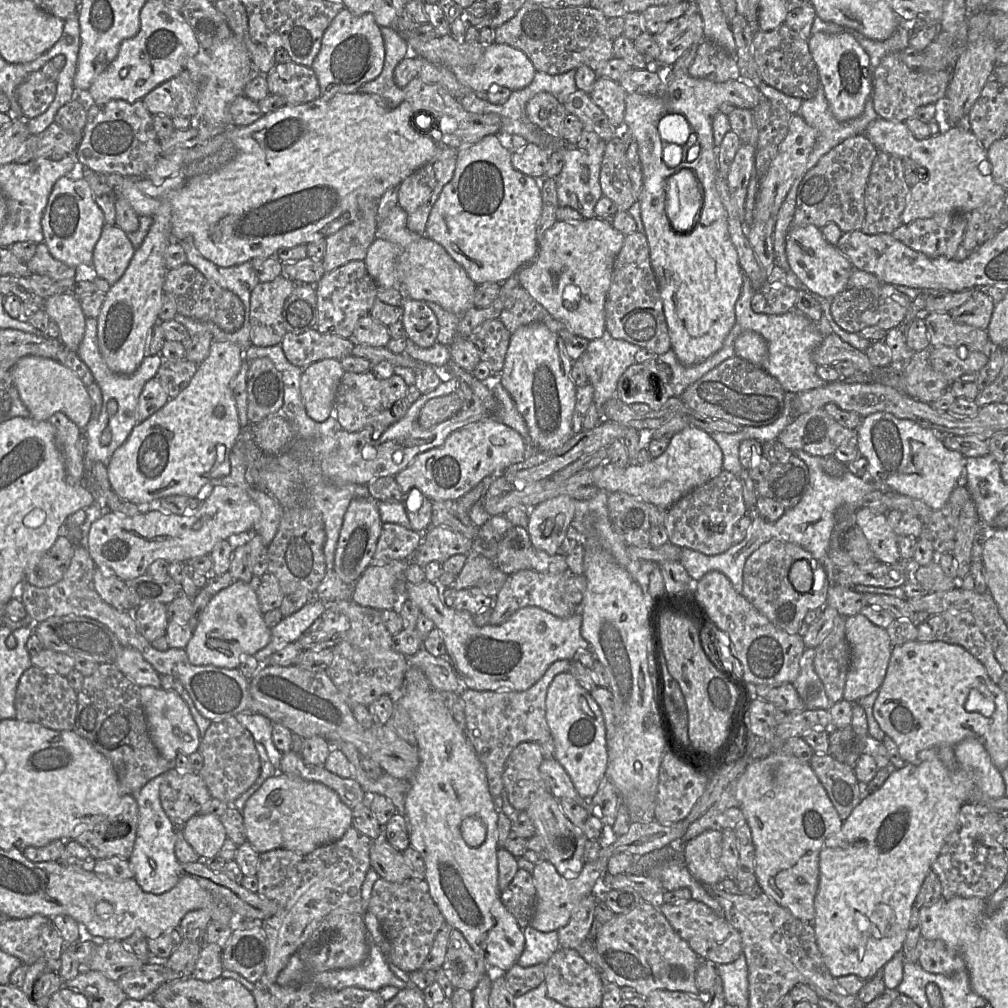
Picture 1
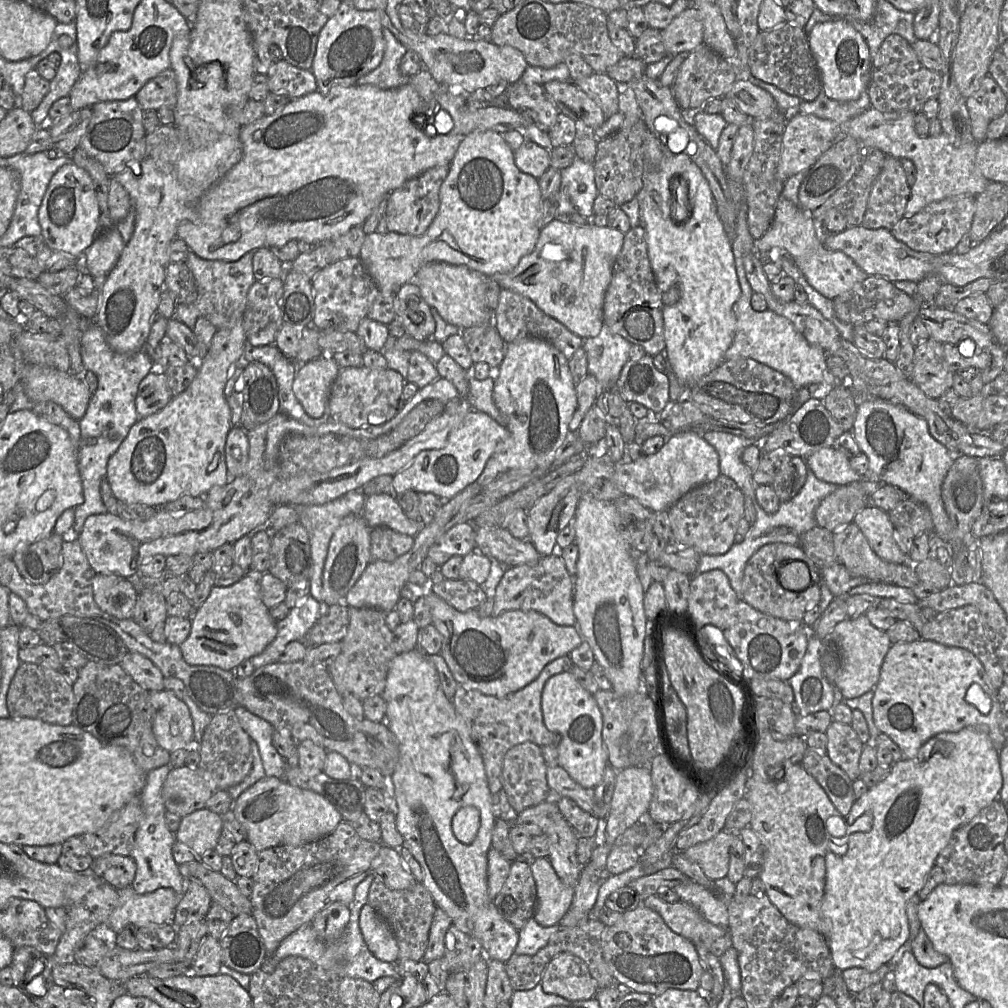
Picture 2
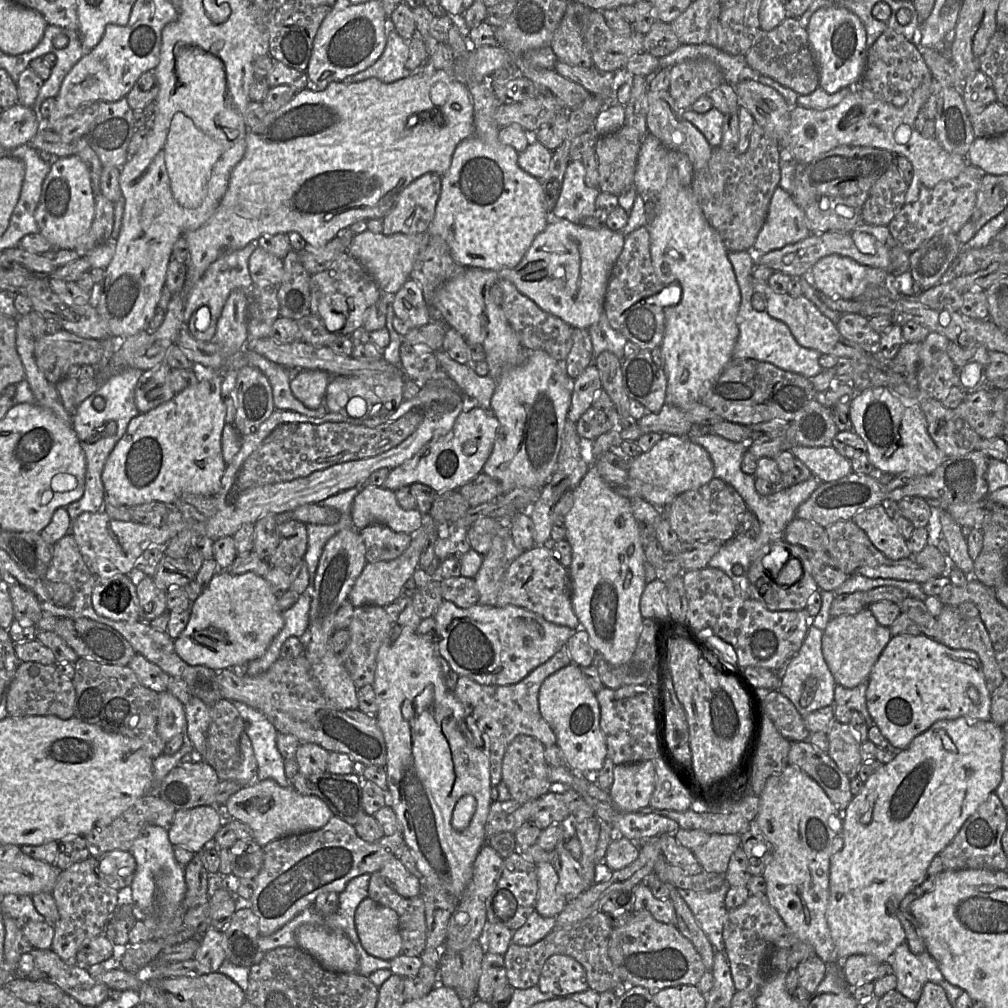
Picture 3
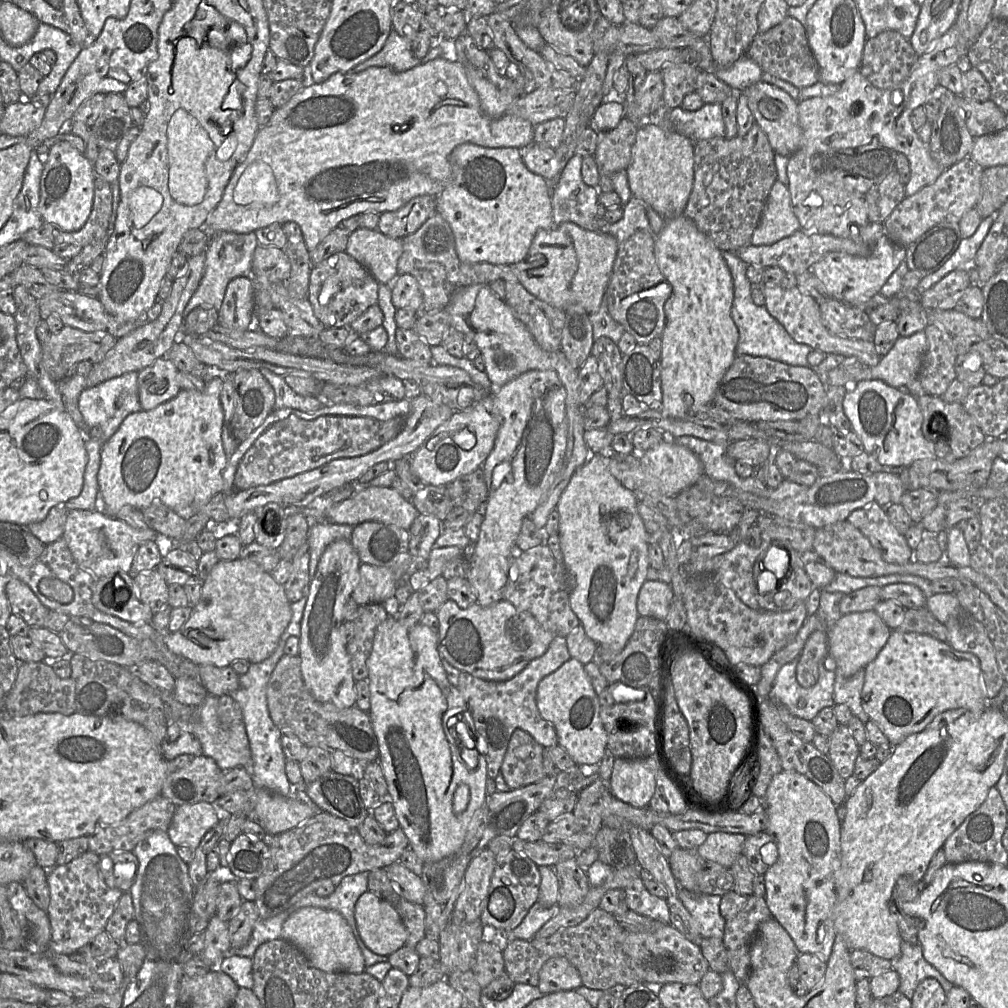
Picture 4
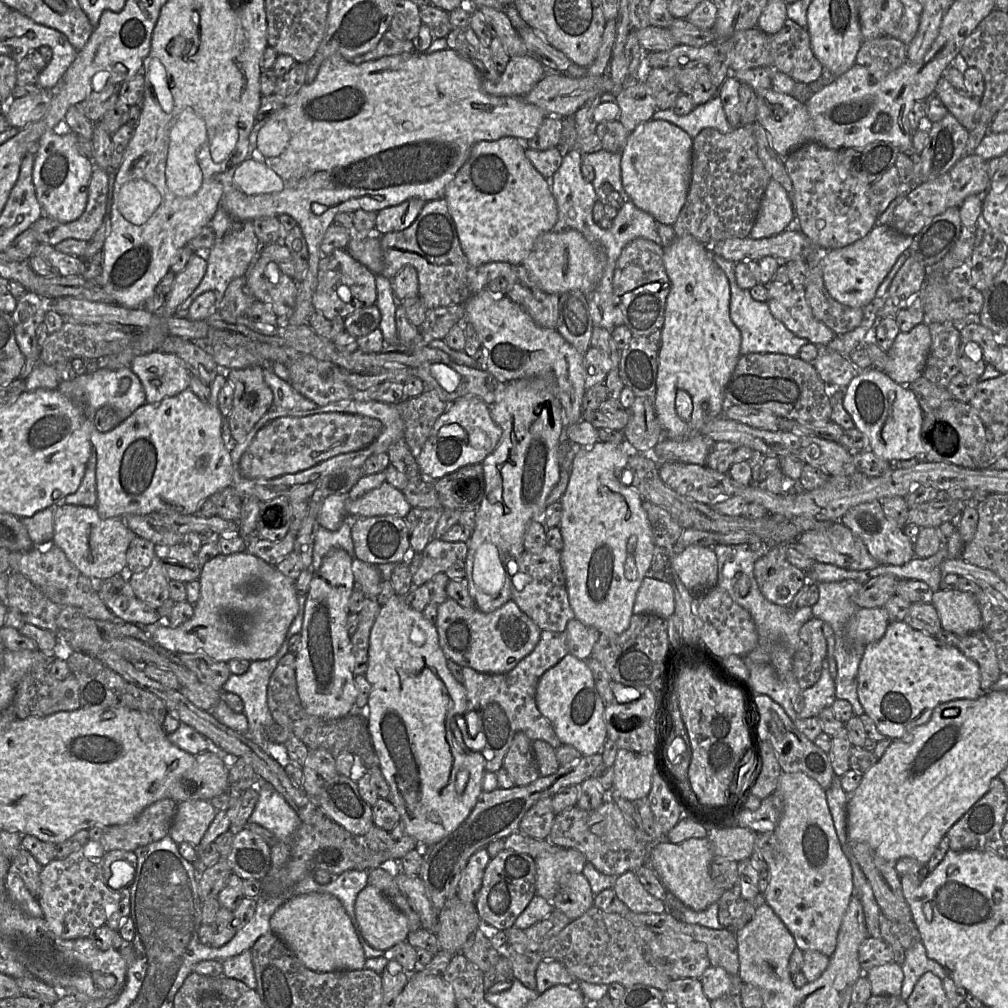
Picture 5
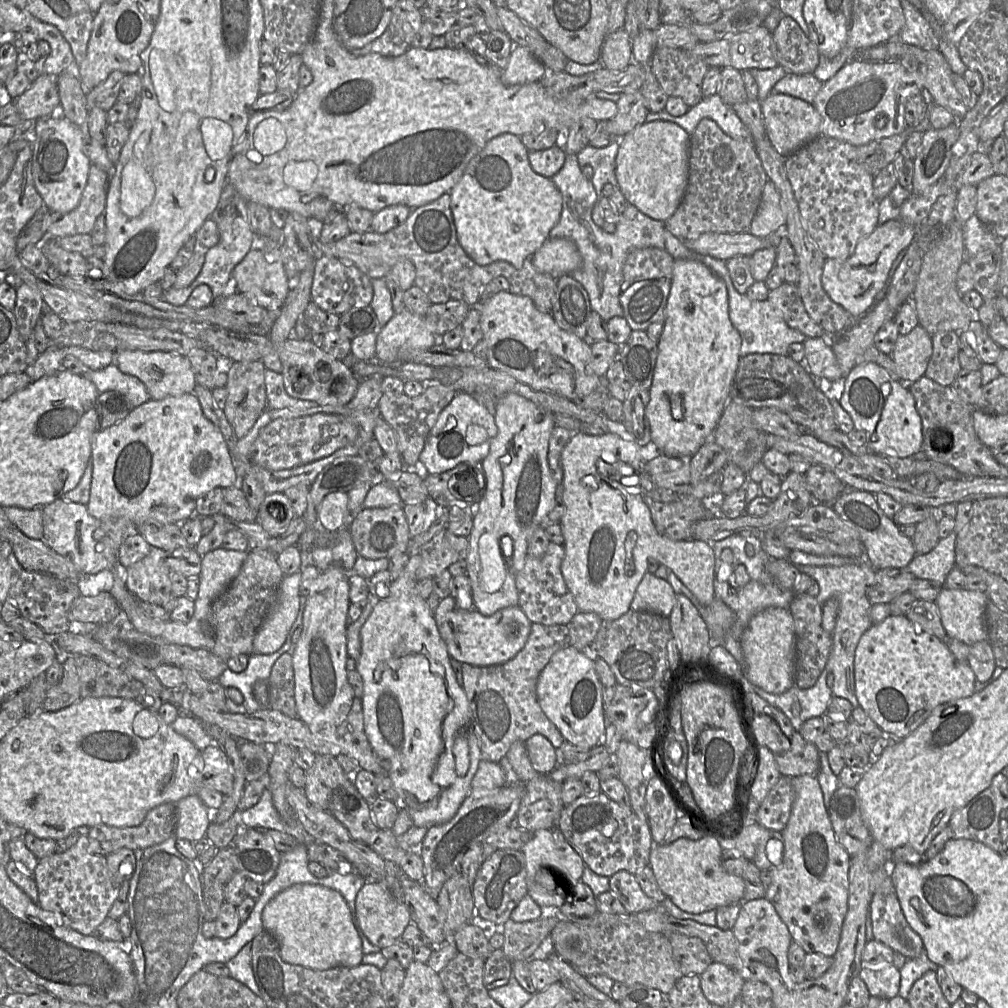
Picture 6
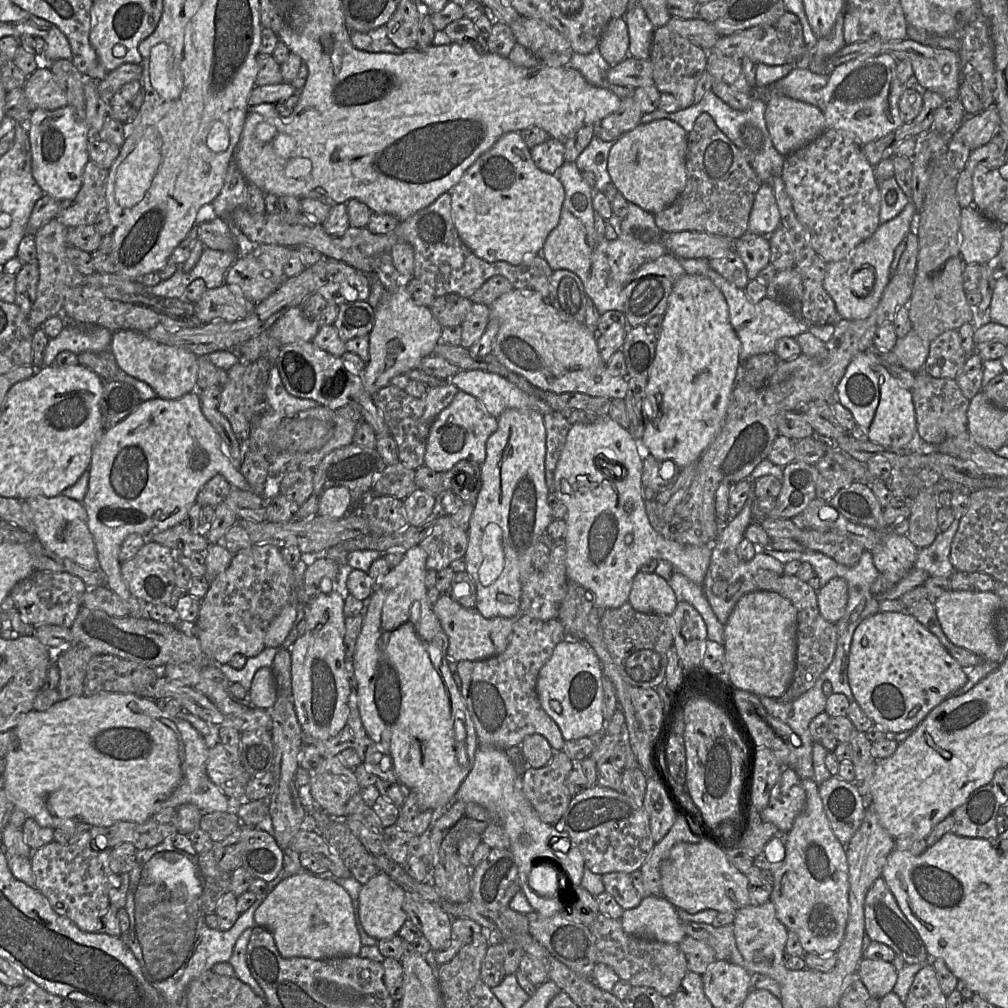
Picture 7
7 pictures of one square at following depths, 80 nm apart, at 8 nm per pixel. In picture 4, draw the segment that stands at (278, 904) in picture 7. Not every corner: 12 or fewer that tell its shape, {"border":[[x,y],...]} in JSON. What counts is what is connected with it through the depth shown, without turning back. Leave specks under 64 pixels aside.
{"border":[[303,907],[281,939],[325,972],[359,974],[365,961],[337,911]]}

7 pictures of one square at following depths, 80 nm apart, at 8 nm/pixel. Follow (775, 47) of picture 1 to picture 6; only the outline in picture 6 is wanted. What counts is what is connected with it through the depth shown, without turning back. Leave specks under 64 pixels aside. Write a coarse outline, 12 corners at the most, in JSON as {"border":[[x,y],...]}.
{"border":[[793,18],[772,34],[778,66],[814,73],[820,54]]}

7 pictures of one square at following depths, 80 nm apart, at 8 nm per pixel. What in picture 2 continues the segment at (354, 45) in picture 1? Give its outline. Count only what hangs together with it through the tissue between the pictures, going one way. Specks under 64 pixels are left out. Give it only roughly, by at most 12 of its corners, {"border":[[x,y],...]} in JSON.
{"border":[[342,1],[321,29],[317,91],[357,85],[382,61],[376,10]]}

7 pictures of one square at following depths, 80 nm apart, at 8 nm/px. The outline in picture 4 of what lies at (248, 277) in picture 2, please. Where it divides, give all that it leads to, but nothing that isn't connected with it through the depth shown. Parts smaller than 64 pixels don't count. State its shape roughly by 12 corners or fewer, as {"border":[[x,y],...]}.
{"border":[[219,232],[185,307],[218,312],[229,282],[251,276],[255,232]]}

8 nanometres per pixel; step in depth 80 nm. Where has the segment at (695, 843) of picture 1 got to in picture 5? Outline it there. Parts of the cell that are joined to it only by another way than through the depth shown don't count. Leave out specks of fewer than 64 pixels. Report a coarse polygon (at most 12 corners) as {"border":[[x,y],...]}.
{"border":[[736,825],[707,827],[715,859],[750,859],[757,834]]}

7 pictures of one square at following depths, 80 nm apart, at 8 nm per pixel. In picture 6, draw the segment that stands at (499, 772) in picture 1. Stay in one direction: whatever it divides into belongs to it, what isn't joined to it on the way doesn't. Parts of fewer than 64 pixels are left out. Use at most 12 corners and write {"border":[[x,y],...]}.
{"border":[[532,623],[509,661],[462,663],[482,760],[534,734],[565,739],[536,685],[569,646],[565,624]]}

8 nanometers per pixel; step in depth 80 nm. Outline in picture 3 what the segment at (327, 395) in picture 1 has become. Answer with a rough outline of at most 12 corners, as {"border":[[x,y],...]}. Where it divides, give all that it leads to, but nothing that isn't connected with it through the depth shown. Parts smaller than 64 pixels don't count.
{"border":[[298,370],[293,395],[307,408],[324,403],[331,376],[323,370]]}

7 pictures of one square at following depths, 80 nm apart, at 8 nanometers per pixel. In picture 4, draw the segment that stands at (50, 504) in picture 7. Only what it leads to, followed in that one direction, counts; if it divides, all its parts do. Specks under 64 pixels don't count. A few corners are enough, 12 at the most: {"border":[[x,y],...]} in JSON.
{"border":[[102,509],[68,511],[62,537],[95,579],[132,573],[160,538]]}

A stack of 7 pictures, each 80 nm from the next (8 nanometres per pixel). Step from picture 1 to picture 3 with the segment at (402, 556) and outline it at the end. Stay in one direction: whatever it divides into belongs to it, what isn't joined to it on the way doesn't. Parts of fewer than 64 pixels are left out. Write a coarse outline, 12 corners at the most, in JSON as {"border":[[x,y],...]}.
{"border":[[374,523],[359,530],[368,563],[398,558],[412,536]]}

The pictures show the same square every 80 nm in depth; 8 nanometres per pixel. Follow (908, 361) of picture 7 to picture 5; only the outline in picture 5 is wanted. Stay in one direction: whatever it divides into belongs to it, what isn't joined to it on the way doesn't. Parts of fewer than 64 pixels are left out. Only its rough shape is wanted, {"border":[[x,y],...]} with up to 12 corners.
{"border":[[928,323],[900,332],[884,372],[907,387],[923,376]]}

